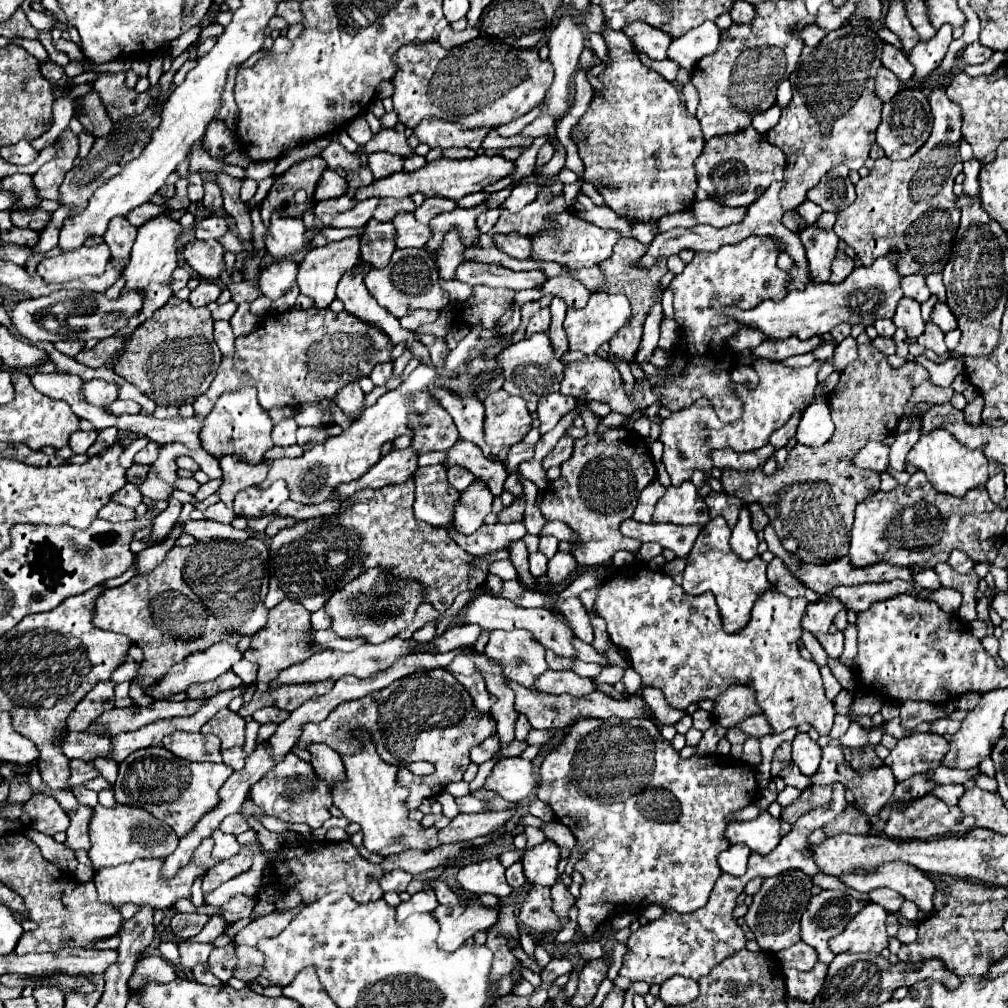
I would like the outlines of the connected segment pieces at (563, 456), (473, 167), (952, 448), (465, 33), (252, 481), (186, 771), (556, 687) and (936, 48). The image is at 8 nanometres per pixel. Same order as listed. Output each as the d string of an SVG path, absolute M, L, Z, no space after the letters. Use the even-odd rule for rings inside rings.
M563 436L559 442L557 442L557 448L553 448L547 456L545 456L545 470L549 468L549 466L559 466L559 464L563 464L569 456L571 456L571 450L573 450L573 442L575 442L575 438L571 438L571 436Z
M475 156L469 160L449 160L449 158L439 158L435 162L427 162L423 168L417 172L397 172L393 176L387 176L383 180L375 180L371 186L359 188L355 198L365 200L369 196L381 196L381 198L405 198L415 192L421 192L425 196L445 196L451 200L461 200L467 194L479 192L487 186L497 184L499 180L511 176L515 172L515 162L503 158L503 156Z
M935 430L931 434L921 436L907 454L907 464L913 464L919 470L923 470L927 474L927 480L933 484L933 488L937 488L937 492L945 492L951 496L965 496L969 490L983 486L989 480L989 472L987 472L989 462L983 454L983 448L969 450L947 430Z
M447 26L447 28L443 28L441 32L439 32L439 44L441 46L445 46L445 48L453 48L453 46L461 46L461 44L465 44L465 42L469 42L469 40L473 40L473 38L477 38L479 36L479 30L473 26L473 28L465 28L465 30L461 30L461 32L457 32L457 30L453 30L451 26Z
M223 456L219 462L223 468L223 484L217 494L219 494L220 500L231 509L238 492L246 487L260 484L267 476L267 466L263 462L257 465L247 464L243 460L239 460L237 456Z
M151 746L133 752L119 764L119 776L113 790L119 804L139 806L151 812L155 818L167 822L175 830L177 838L183 838L195 822L217 804L217 792L231 774L233 770L227 764L187 762L173 756L163 746Z
M547 670L539 680L535 680L535 690L547 692L547 694L571 694L571 696L585 696L595 690L595 684L589 678L581 678L571 670L555 672Z
M943 26L937 30L935 38L929 40L929 42L919 42L911 54L909 54L909 62L915 66L915 74L913 74L913 80L915 82L923 82L937 66L939 62L943 60L949 44L951 44L951 32L953 28L951 26Z

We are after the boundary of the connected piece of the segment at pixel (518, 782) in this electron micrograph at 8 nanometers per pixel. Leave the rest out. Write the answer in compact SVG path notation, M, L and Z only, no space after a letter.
M501 758L487 778L487 788L509 802L523 802L537 790L533 764L523 758Z

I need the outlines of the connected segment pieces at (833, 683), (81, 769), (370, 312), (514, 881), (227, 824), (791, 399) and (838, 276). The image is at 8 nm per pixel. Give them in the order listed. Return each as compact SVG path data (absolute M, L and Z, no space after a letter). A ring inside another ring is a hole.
M828 666L821 667L820 673L823 679L826 696L829 700L833 701L835 697L839 694L839 692L842 690L842 687L835 679Z
M71 760L69 762L69 768L71 768L71 776L69 776L69 786L79 786L79 784L85 784L87 780L95 778L97 772L93 768L93 762L83 762L83 760Z
M359 260L349 272L345 272L337 284L337 298L345 304L347 312L351 312L351 314L355 314L361 320L367 320L371 324L377 324L377 328L381 328L391 338L393 344L405 342L405 346L411 348L413 356L421 356L423 364L431 366L427 348L421 342L413 340L413 332L403 330L399 320L395 316L391 316L387 310L383 310L373 296L369 296L365 282L363 282L363 276L369 270L371 270L371 264ZM357 268L361 268L361 270L357 272Z
M515 862L513 866L507 868L507 882L509 882L511 888L517 888L517 886L525 884L525 880L527 880L527 878L525 878L525 874L523 874L521 862Z
M231 814L231 816L227 816L227 818L223 820L223 824L221 824L219 828L221 828L223 832L227 832L227 834L239 836L241 832L249 830L249 824L243 820L243 816L241 816L241 814Z
M757 358L751 368L759 376L759 384L751 388L747 382L731 382L735 396L743 406L743 416L737 422L725 424L719 420L713 408L705 398L699 398L695 404L671 412L669 418L661 422L661 436L659 440L665 446L662 463L669 472L673 486L681 486L685 480L691 480L695 470L701 470L707 478L711 478L713 460L709 452L719 448L731 448L735 452L751 452L769 442L769 436L781 428L801 406L809 406L815 396L817 388L817 372L821 368L821 360L815 360L811 366L805 368L789 368L779 360Z
M837 252L837 258L833 260L833 268L831 268L831 278L829 282L831 284L837 284L837 282L843 282L845 276L849 276L849 272L855 268L855 262L845 254L845 252Z

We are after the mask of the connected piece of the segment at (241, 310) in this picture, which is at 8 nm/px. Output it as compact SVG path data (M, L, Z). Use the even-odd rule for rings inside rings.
M249 302L239 304L237 312L233 314L233 318L229 322L233 326L233 334L235 336L247 336L247 334L251 334L259 326L259 318L249 312Z

